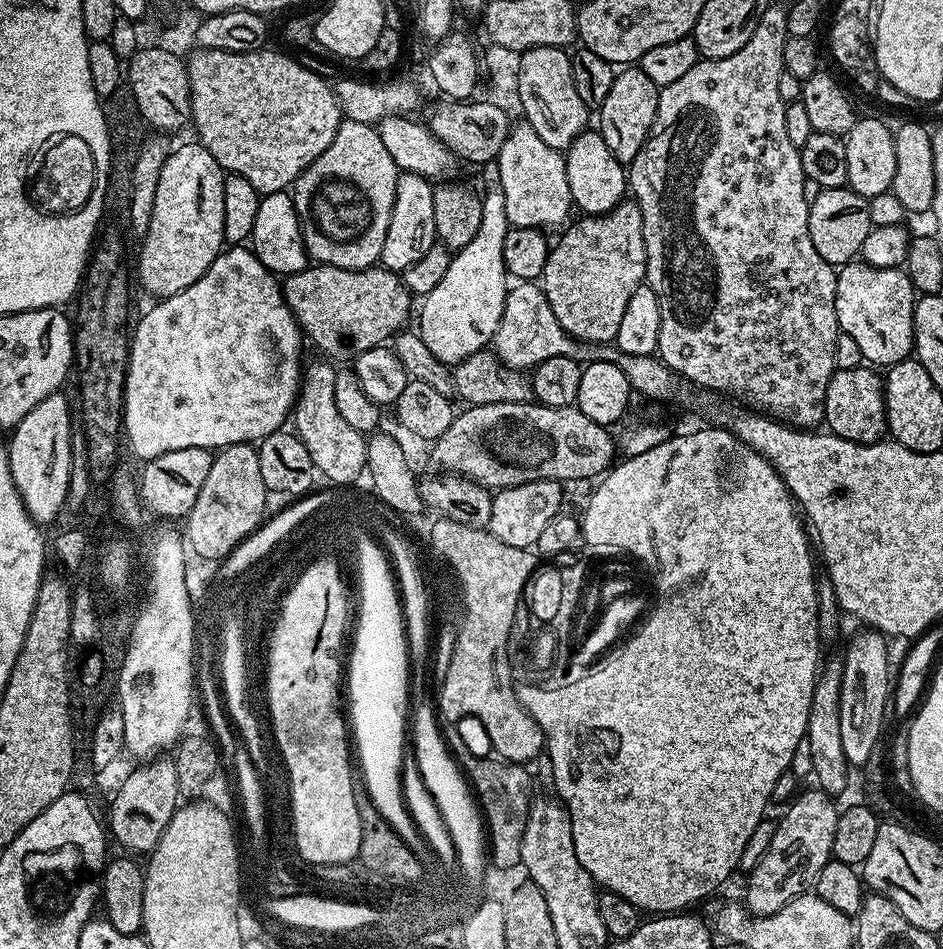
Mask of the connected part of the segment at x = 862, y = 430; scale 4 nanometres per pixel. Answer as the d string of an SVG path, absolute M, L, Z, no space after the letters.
M875 367L837 368L826 386L824 424L827 431L855 444L874 444L885 435L884 381Z

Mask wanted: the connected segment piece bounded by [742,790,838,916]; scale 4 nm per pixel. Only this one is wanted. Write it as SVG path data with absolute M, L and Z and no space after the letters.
M801 791L785 807L784 817L776 820L774 838L770 838L770 846L766 846L766 854L747 873L748 889L742 897L749 913L753 916L769 916L795 896L809 891L819 881L820 873L827 869L832 860L832 843L834 842L834 826L838 815L838 807L827 791Z

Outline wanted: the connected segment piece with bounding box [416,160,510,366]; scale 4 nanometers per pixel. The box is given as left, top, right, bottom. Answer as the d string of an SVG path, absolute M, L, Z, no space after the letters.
M495 160L481 165L482 182L484 192L482 191L482 219L478 231L474 234L472 242L459 249L447 267L445 277L430 292L428 296L423 297L423 306L418 310L420 312L420 322L417 329L420 337L430 352L436 358L449 366L455 366L461 361L473 356L476 352L483 351L490 343L493 335L497 332L498 322L502 318L502 310L505 309L505 298L508 295L509 283L508 275L505 270L505 259L502 258L502 246L505 244L506 234L510 227L506 218L505 195L502 191L501 171Z

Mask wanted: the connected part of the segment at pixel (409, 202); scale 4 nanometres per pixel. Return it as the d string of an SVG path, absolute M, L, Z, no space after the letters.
M400 172L396 177L394 210L390 214L390 226L386 226L386 242L380 255L380 264L391 272L402 274L438 242L434 226L433 187L433 181L428 177L413 172Z

